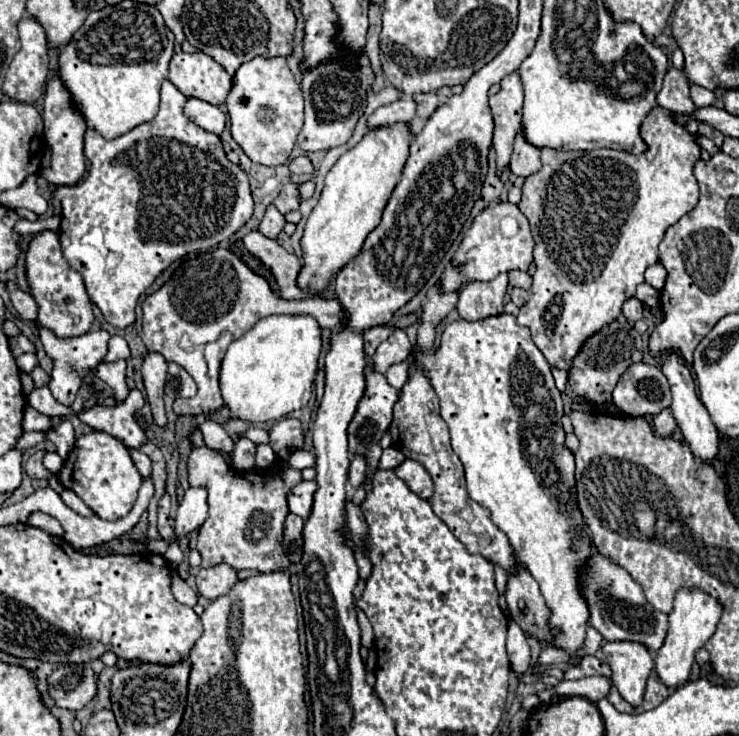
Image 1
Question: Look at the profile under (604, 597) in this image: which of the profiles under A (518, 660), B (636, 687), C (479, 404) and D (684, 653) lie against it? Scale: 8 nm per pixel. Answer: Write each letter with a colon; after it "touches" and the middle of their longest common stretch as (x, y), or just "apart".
A: apart
B: touches (632, 641)
C: touches (581, 589)
D: touches (665, 636)

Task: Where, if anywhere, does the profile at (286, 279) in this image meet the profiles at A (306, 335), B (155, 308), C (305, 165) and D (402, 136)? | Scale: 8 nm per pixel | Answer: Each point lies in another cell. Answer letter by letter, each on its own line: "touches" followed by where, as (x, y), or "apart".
A: apart
B: touches (293, 299)
C: apart
D: touches (296, 279)

